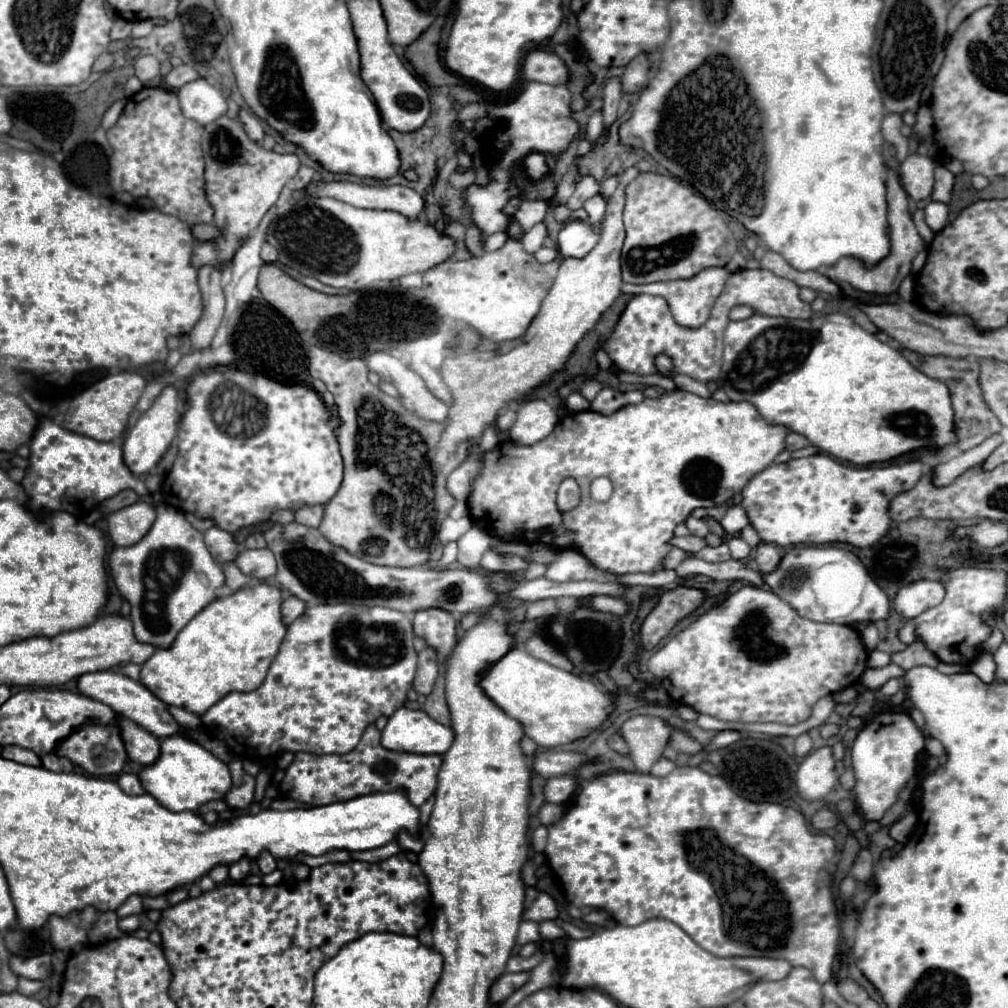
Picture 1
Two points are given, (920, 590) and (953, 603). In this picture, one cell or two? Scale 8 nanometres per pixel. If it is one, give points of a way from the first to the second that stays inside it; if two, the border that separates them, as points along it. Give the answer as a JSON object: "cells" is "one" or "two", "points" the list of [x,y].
{"cells":"two","points":[[903,621],[914,619],[921,615],[923,611],[936,607],[943,601],[946,591],[945,584],[942,581]]}

